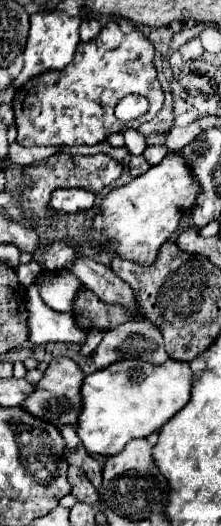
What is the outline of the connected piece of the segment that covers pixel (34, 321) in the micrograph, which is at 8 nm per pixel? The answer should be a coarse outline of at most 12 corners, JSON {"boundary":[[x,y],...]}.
{"boundary":[[36,285],[26,287],[28,339],[76,343],[88,337],[72,313],[50,309]]}

